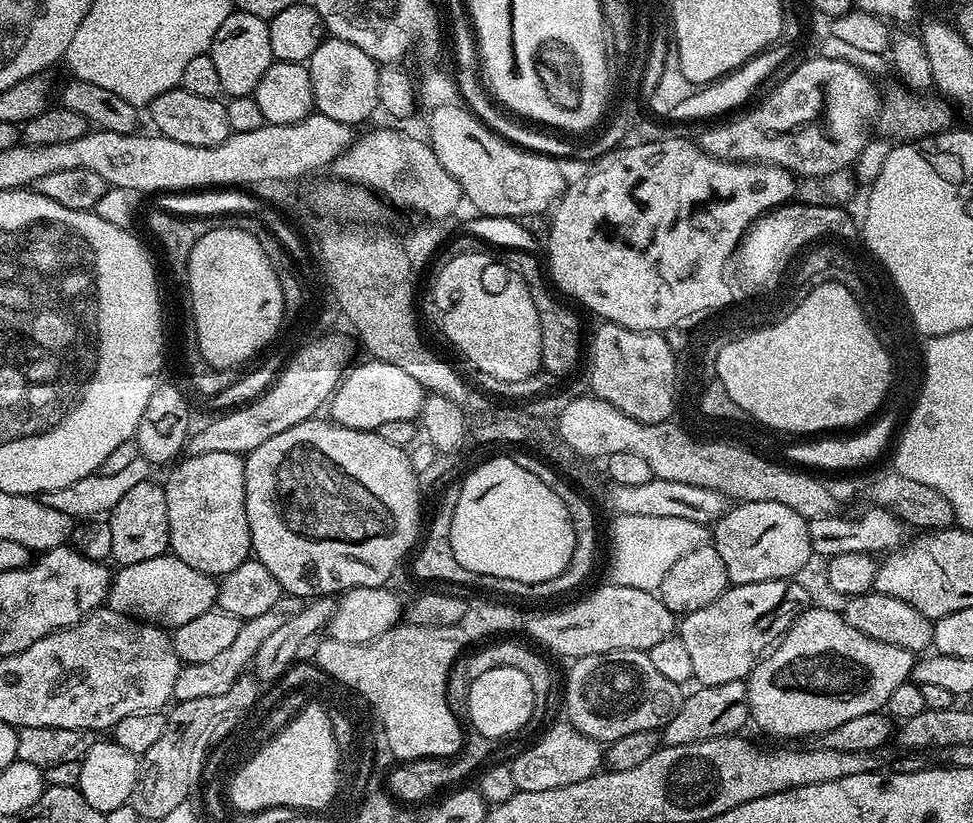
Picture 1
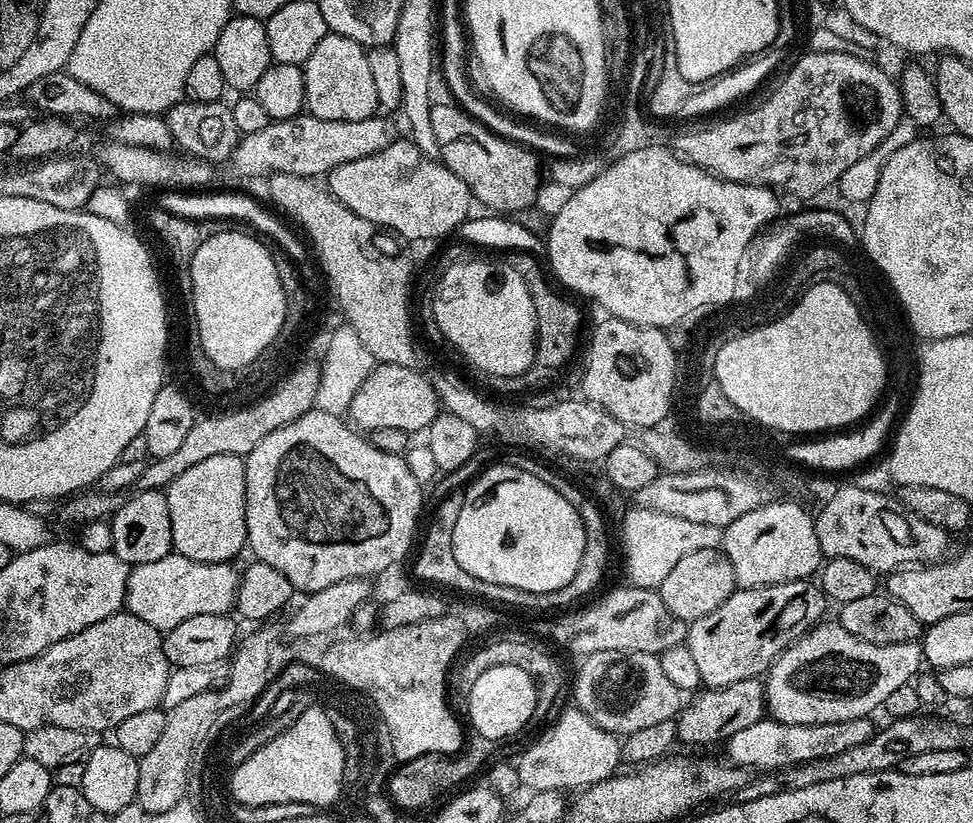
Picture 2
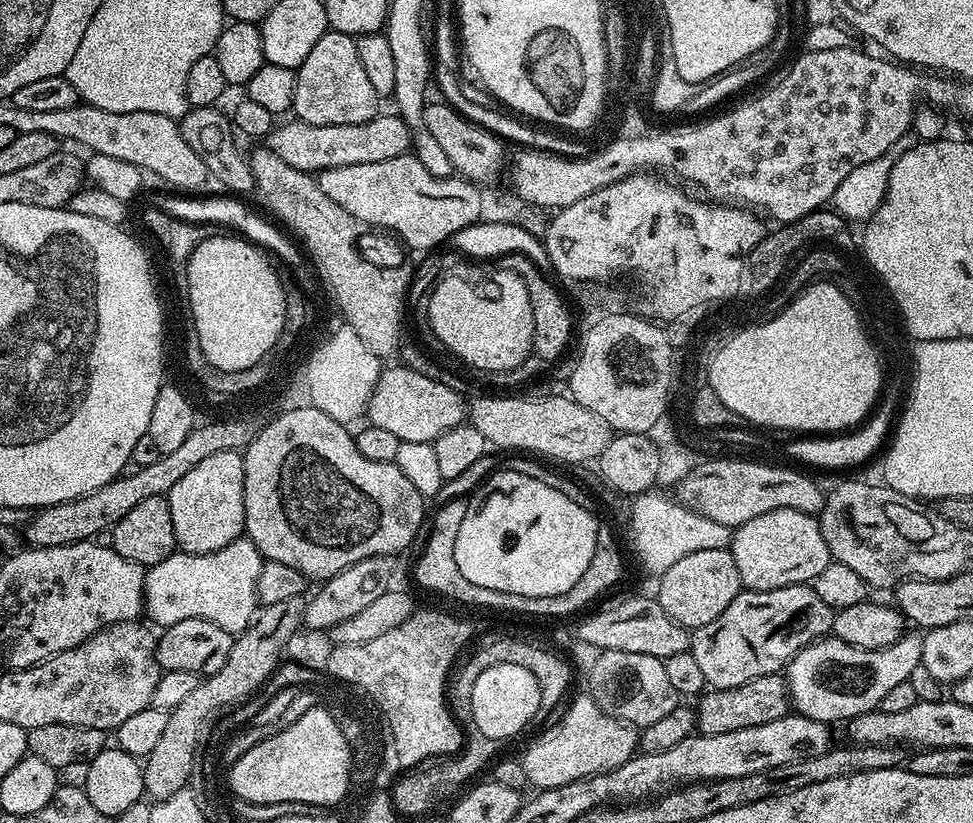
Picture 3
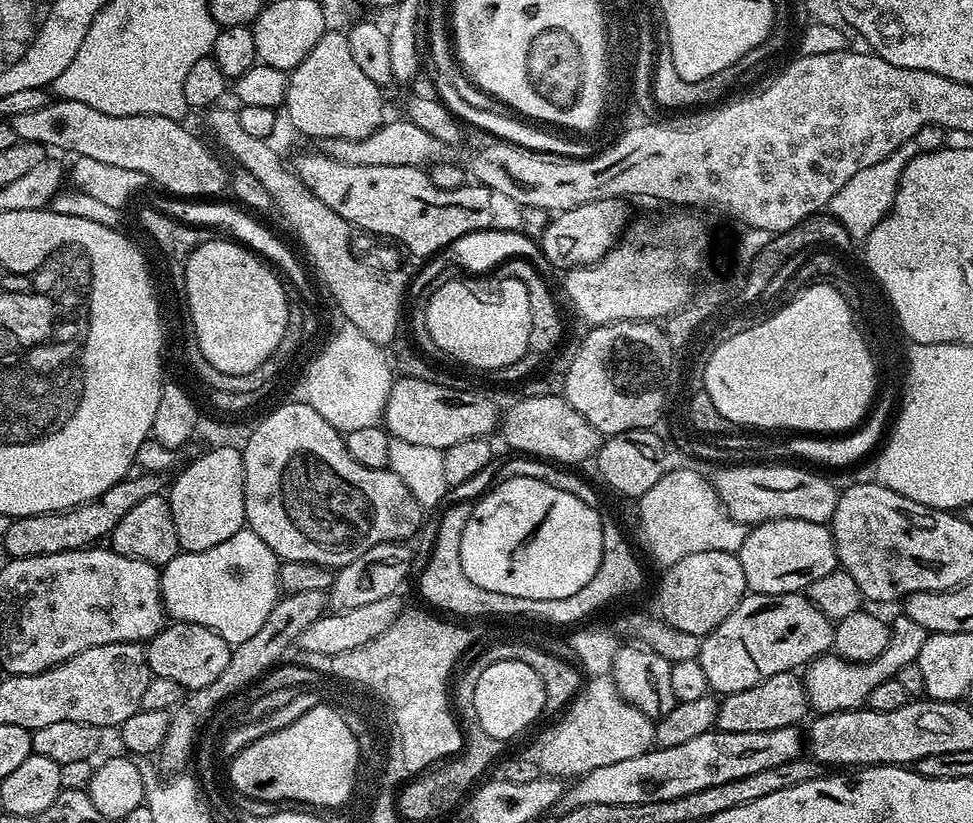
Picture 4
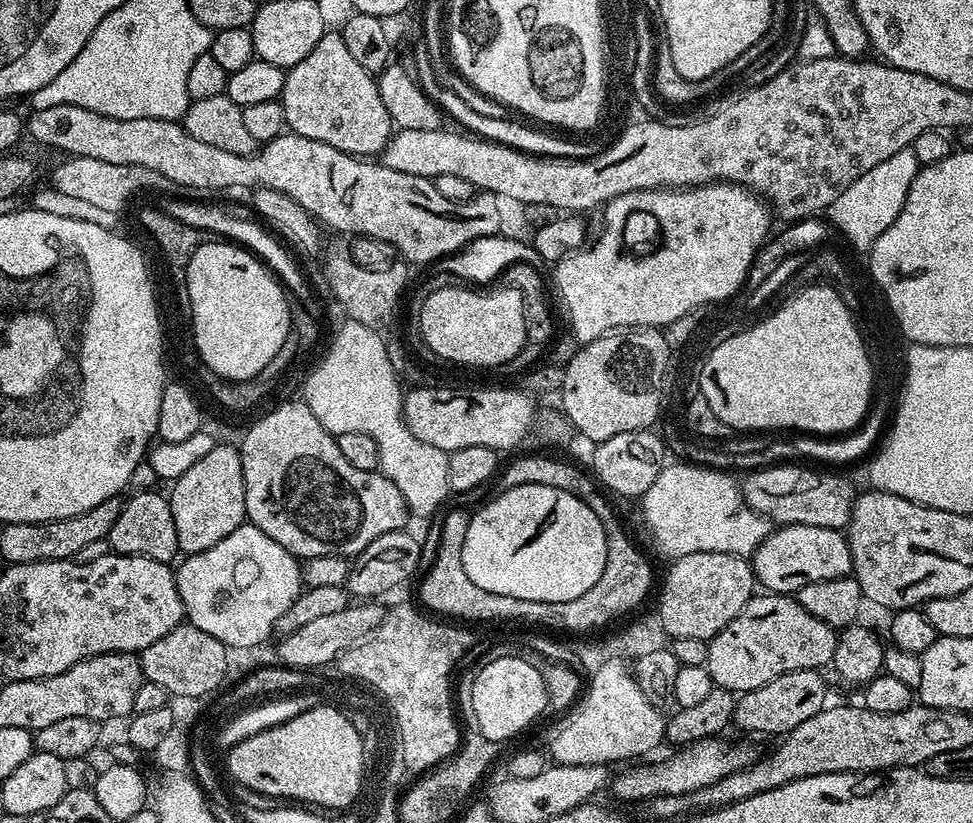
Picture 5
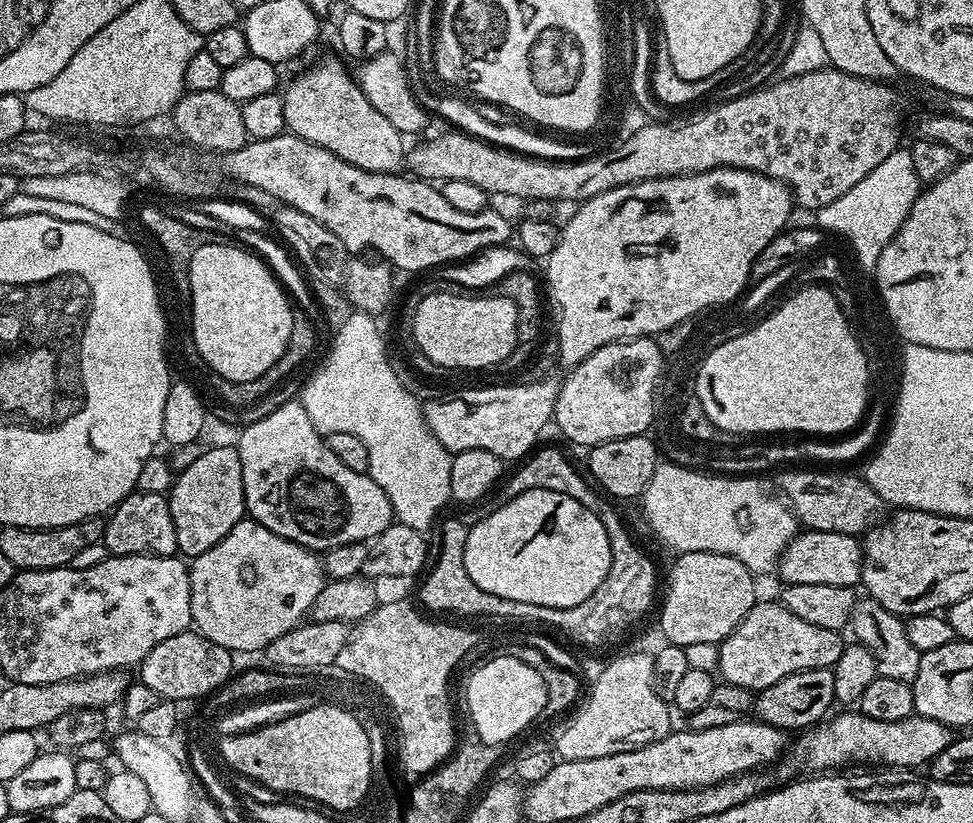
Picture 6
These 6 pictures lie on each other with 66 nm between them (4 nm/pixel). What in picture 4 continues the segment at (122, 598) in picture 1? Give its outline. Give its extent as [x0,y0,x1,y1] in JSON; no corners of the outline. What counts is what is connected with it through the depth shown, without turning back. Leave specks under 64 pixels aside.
[160,526,281,646]

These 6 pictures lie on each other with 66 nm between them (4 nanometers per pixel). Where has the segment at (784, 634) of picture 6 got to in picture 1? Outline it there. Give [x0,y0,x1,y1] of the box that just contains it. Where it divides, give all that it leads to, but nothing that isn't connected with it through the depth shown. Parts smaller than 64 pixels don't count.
[678,578,810,686]

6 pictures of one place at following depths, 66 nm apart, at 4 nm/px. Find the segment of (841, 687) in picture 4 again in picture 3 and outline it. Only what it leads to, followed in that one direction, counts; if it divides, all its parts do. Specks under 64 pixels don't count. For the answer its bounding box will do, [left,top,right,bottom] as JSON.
[786,631,923,725]

